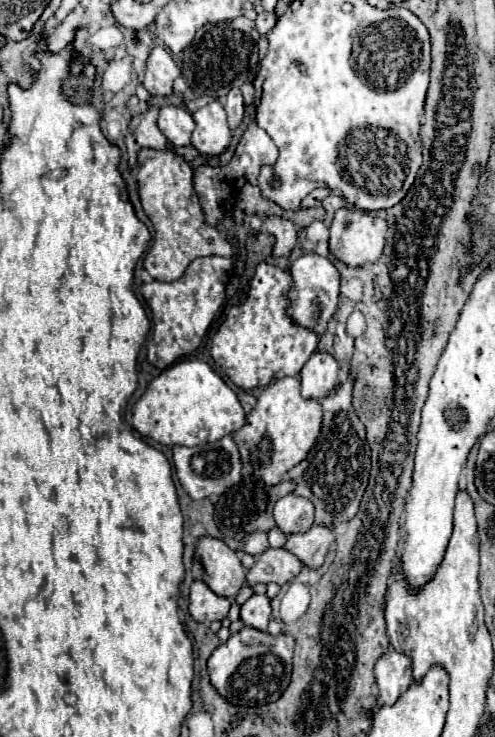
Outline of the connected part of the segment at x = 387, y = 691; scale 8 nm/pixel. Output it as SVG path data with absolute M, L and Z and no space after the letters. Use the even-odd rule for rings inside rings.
M397 651L381 655L375 663L379 701L391 705L413 683L413 661Z

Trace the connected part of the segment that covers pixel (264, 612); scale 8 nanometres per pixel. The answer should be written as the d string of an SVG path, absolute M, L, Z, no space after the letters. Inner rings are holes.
M263 593L263 595L253 595L251 599L247 599L241 607L243 613L243 623L261 631L267 631L267 623L271 619L271 599Z

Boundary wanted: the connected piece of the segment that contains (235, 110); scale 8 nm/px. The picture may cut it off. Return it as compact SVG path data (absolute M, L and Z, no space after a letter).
M231 89L225 97L225 111L227 111L227 123L229 129L237 129L243 121L243 113L245 113L245 103L243 103L243 95L241 89Z

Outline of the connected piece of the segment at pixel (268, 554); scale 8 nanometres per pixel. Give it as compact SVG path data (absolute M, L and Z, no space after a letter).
M267 549L255 561L255 565L247 573L247 585L255 583L277 583L285 585L293 581L303 569L303 563L287 549Z

